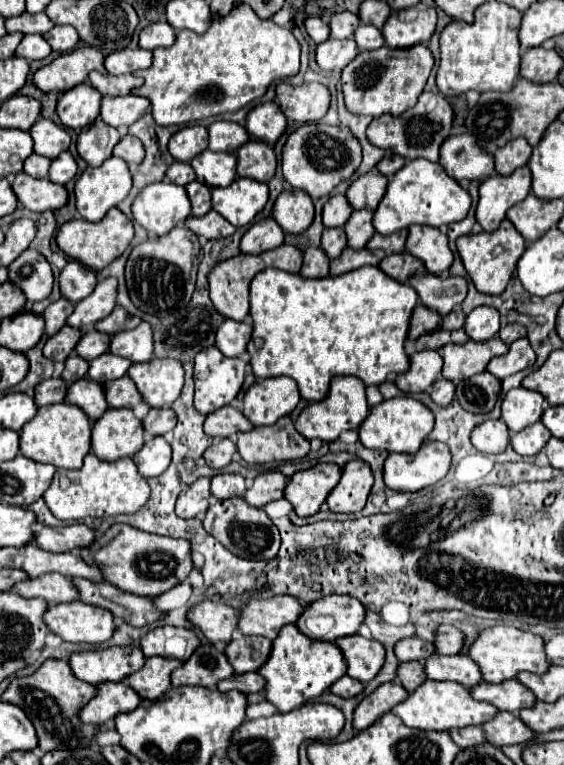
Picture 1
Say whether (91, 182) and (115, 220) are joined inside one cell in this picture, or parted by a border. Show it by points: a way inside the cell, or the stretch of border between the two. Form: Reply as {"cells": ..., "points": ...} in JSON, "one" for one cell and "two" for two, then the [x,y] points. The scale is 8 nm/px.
{"cells":"two","points":[[77,216],[83,217],[85,220],[88,220],[89,222],[99,222],[99,220],[102,220],[107,215],[107,212],[111,208],[117,207]]}

